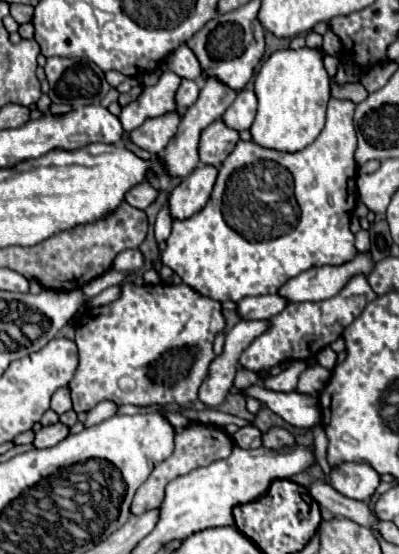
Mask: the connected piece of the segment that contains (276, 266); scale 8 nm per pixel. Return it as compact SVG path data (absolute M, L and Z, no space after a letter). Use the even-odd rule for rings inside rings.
M330 98L328 102L328 114L326 114L326 126L322 128L320 136L308 144L304 150L298 152L278 152L272 148L264 148L256 142L238 142L234 152L222 162L220 170L218 170L218 178L212 190L212 196L208 200L208 204L194 214L188 220L174 220L172 222L172 234L166 240L166 250L162 252L162 264L170 266L180 278L182 282L186 282L188 286L192 286L196 292L200 292L202 296L208 296L212 300L224 302L224 300L242 300L246 296L260 296L260 294L274 294L278 292L290 278L298 276L300 272L312 268L312 266L326 266L326 264L342 264L354 258L356 248L354 248L354 234L350 232L350 214L356 208L356 190L352 190L354 178L356 178L356 162L354 162L354 150L356 150L356 132L354 132L354 124L352 124L352 116L354 116L354 102L352 100L340 100L340 98Z

